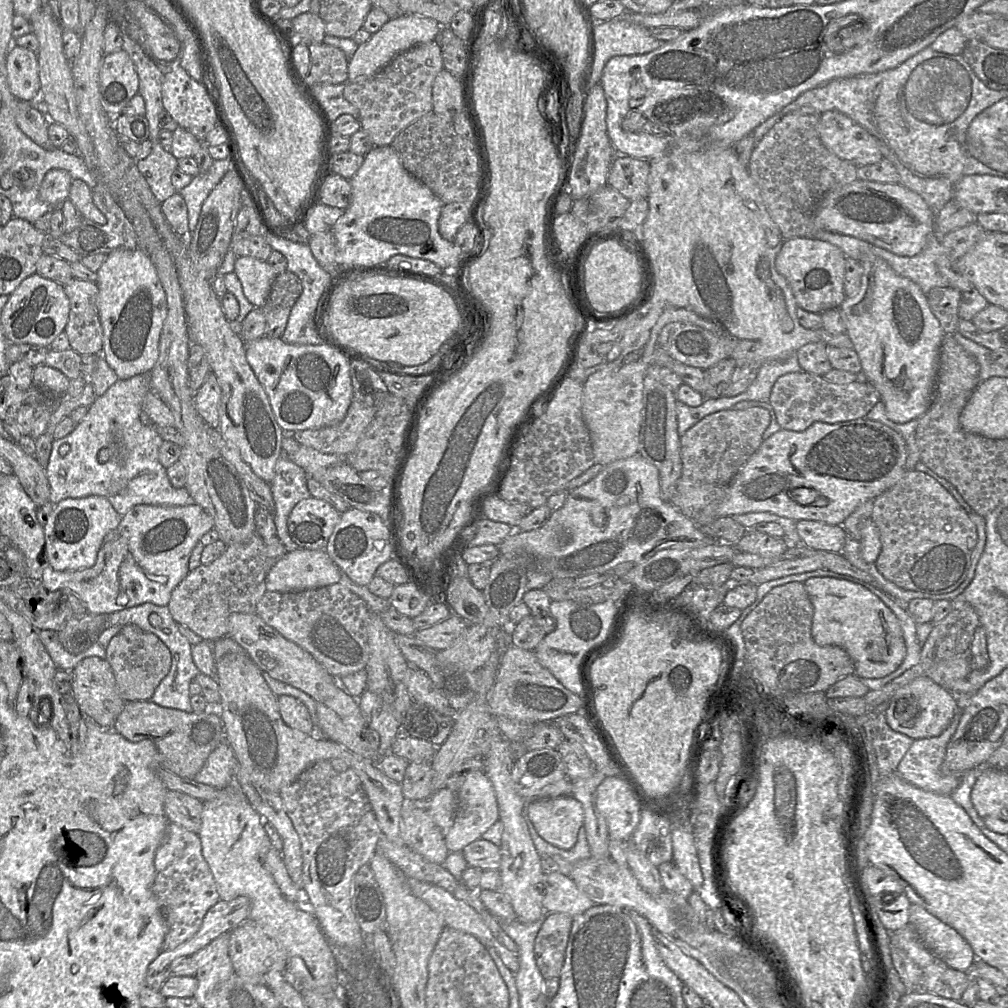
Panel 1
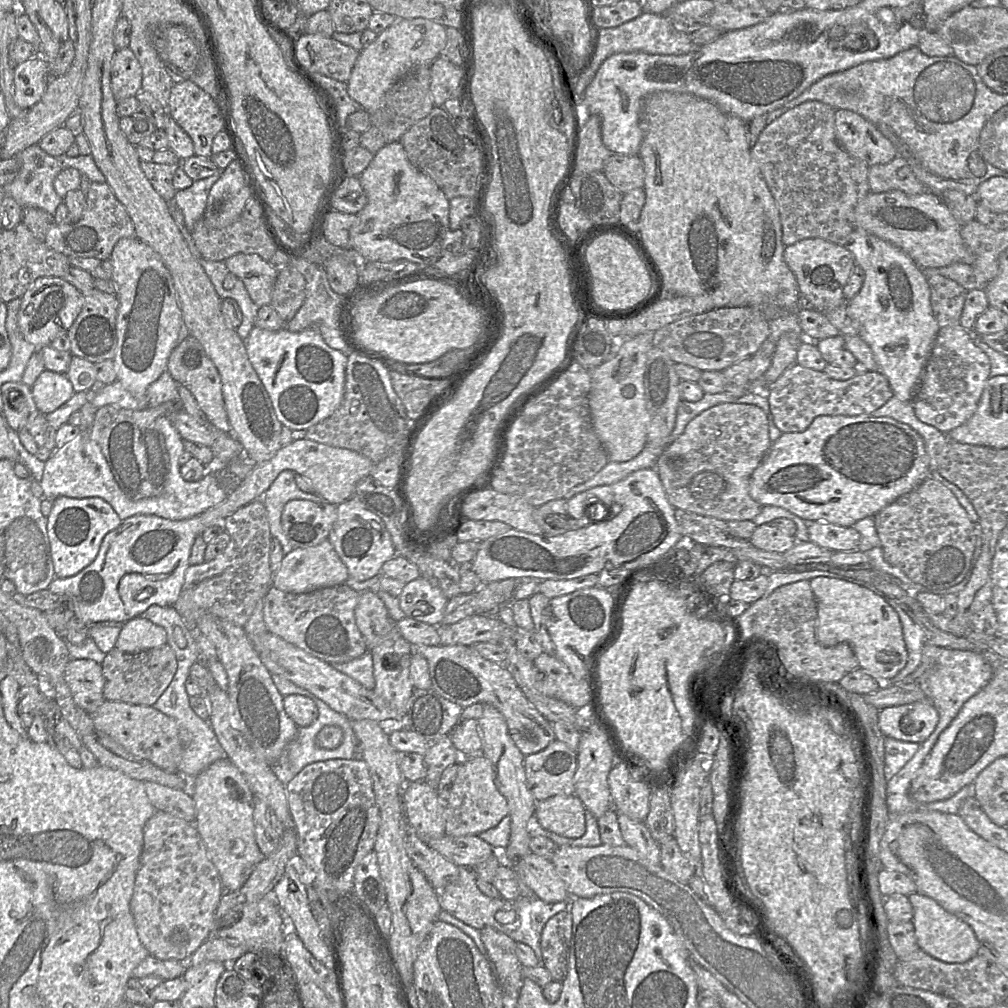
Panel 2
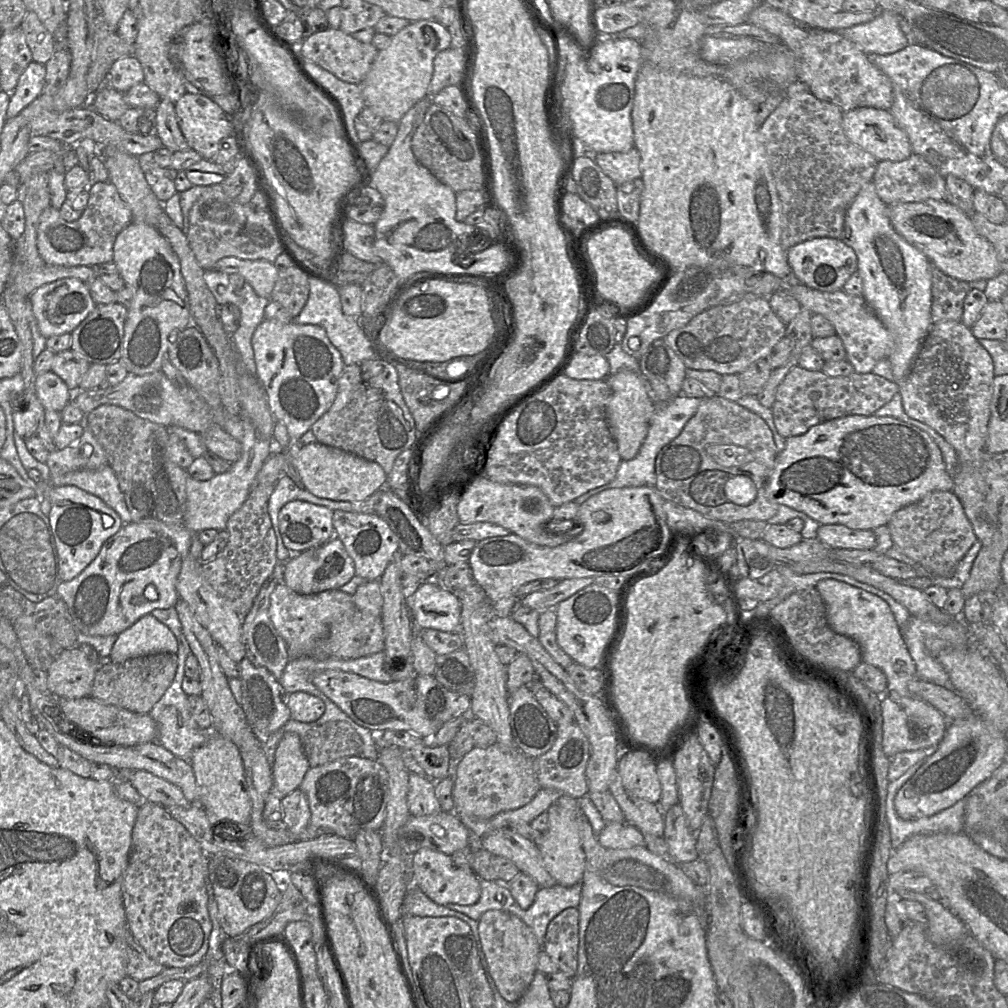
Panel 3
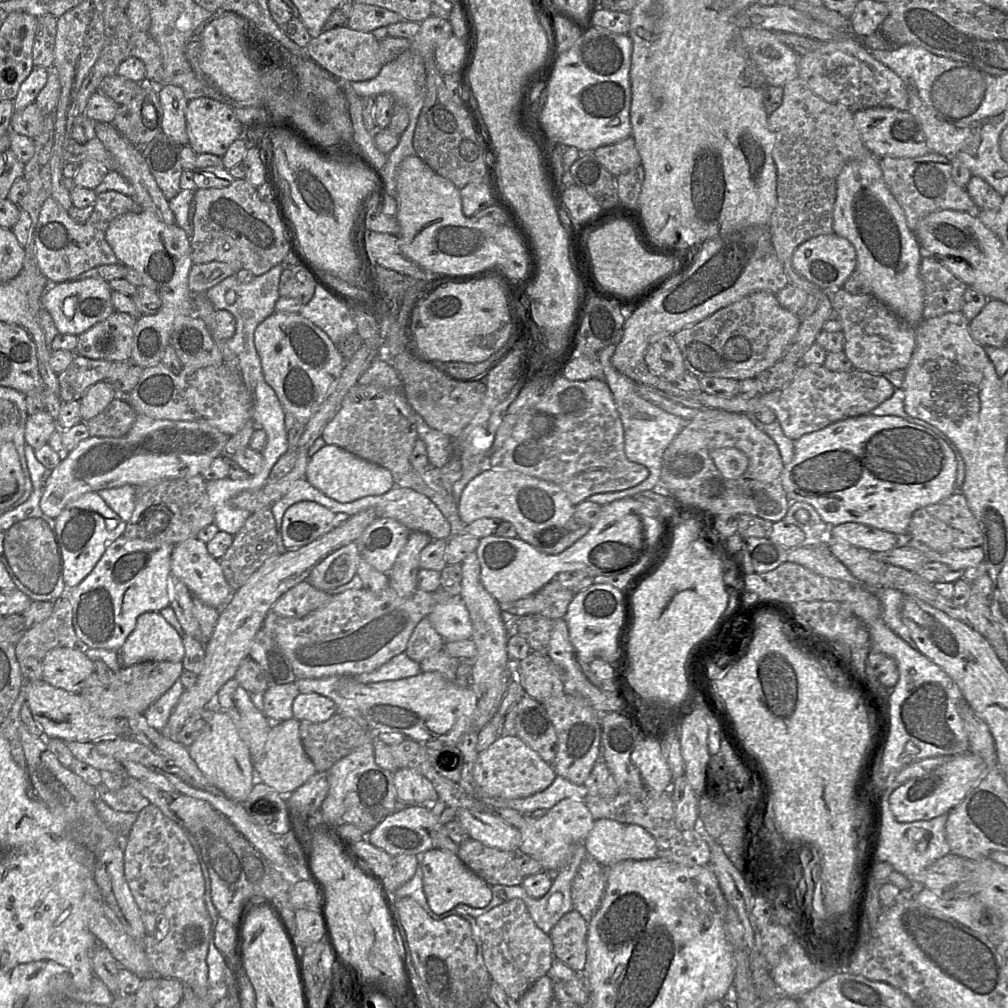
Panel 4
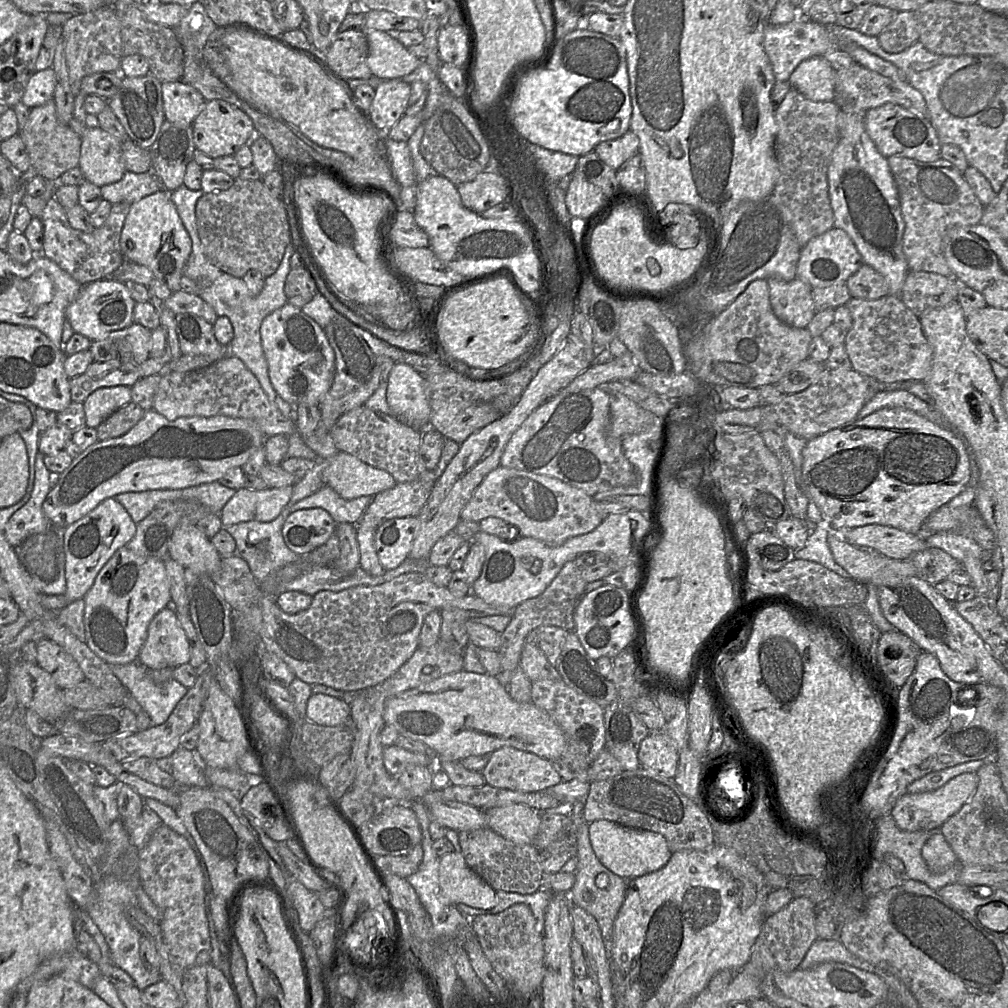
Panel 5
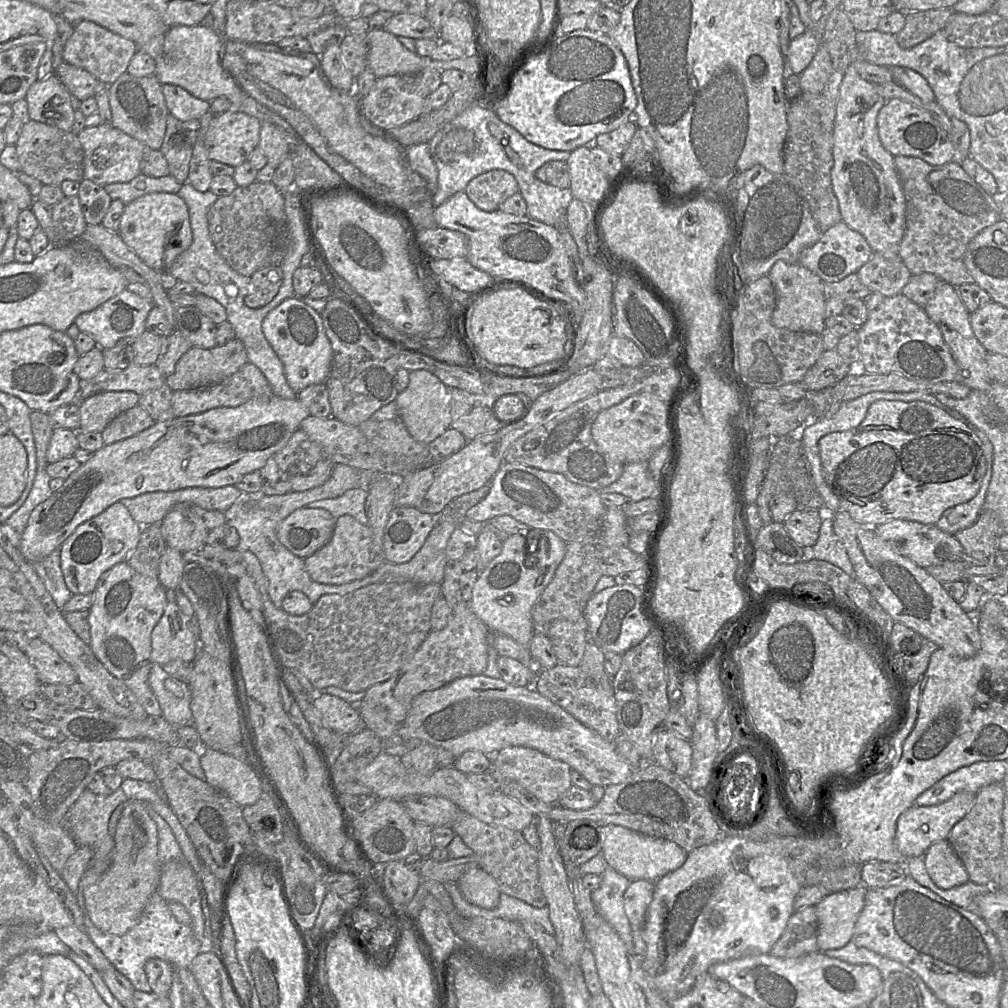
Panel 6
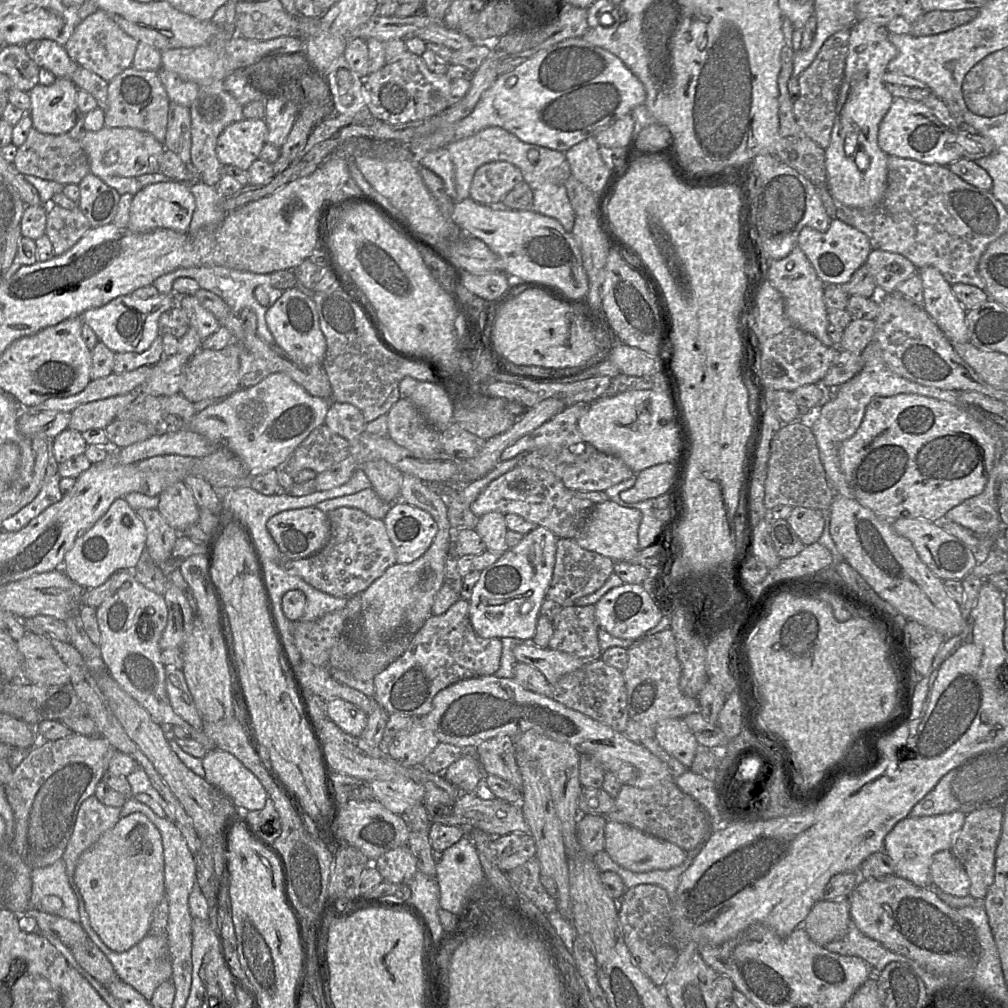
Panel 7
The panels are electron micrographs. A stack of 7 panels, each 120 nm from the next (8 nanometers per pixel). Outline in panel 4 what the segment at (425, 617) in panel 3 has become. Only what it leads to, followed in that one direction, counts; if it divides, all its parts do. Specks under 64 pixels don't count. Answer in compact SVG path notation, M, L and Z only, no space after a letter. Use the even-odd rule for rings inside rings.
M461 597L439 601L427 617L445 641L471 639L472 622Z

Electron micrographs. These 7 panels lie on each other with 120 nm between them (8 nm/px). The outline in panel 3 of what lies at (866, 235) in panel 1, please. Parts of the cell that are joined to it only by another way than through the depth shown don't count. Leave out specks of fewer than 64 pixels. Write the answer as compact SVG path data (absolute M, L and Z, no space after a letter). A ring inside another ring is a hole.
M928 199L889 204L888 215L895 231L946 275L969 283L992 279L1001 272L994 247L976 232L971 215L949 202Z

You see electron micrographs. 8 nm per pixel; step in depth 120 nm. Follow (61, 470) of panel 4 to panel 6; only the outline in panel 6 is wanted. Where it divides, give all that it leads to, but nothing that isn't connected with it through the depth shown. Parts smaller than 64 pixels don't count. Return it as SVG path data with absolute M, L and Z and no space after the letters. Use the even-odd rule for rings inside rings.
M273 395L270 398L251 399L237 407L218 407L198 414L156 421L151 427L134 436L112 444L104 444L64 480L61 488L53 491L47 500L35 507L18 549L30 563L42 560L55 549L60 549L63 542L79 525L124 498L189 487L235 485L246 474L260 470L272 455L285 446L293 433L300 428L301 422L309 415L308 409L297 397L284 399Z

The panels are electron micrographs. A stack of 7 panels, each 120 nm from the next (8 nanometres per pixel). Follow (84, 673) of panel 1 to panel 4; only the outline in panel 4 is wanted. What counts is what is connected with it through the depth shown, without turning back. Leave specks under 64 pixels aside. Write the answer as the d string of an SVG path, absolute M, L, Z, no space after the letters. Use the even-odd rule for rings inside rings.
M58 647L42 660L43 680L50 685L79 694L93 672L93 663L82 649Z

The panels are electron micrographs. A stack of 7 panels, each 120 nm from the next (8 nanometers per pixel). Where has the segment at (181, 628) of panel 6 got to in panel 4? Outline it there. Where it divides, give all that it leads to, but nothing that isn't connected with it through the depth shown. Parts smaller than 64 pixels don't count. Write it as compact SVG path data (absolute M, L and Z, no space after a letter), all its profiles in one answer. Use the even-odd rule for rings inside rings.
M146 612L137 619L136 626L118 651L122 667L146 661L182 662L185 656L183 638L160 612Z

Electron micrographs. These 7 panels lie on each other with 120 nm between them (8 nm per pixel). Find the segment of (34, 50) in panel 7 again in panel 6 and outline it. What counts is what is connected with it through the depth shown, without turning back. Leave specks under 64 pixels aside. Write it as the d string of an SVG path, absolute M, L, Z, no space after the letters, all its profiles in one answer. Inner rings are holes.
M63 61L55 74L76 101L95 96L105 84L88 71Z

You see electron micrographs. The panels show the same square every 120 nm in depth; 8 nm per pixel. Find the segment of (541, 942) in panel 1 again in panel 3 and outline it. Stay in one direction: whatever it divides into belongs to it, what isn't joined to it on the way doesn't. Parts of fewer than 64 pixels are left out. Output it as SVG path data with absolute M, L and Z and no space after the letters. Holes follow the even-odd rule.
M567 908L554 917L546 931L543 950L570 978L578 968L579 911Z

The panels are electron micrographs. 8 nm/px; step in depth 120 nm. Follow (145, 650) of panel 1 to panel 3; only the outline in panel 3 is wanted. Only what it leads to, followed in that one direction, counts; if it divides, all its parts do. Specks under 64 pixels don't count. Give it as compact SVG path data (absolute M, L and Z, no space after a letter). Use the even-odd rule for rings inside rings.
M155 653L133 657L122 663L107 662L95 674L90 697L131 712L148 714L172 683L178 667L173 653Z

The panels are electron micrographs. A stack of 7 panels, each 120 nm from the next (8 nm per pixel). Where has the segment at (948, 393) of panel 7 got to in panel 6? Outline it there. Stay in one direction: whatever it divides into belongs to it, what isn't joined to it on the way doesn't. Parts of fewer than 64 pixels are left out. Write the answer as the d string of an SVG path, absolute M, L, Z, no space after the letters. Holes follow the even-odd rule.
M875 391L860 396L858 398L843 402L840 408L838 409L838 411L833 416L818 419L811 426L806 427L806 429L803 432L801 441L810 466L813 482L817 491L823 498L826 508L833 513L841 512L839 511L839 499L830 489L824 478L824 472L821 463L820 451L819 451L819 440L829 433L847 431L856 428L858 425L860 425L860 423L865 418L870 405L877 400L903 401L903 402L922 401L934 405L938 408L941 408L947 411L952 417L964 421L963 417L959 413L952 411L946 406L944 406L933 394L922 392L922 391L912 391L912 392Z

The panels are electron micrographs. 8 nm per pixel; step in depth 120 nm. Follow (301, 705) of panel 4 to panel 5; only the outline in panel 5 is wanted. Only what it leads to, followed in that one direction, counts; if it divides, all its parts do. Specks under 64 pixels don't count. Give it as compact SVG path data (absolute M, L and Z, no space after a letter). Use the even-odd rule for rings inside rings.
M313 693L307 703L305 718L321 726L337 726L351 717L351 706L342 698Z

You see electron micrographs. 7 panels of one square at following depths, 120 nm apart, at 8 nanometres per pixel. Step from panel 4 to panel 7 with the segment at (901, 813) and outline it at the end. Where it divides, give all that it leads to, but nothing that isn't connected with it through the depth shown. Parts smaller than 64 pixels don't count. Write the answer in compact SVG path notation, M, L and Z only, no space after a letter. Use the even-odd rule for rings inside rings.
M955 811L935 816L908 816L900 820L884 841L884 852L893 861L895 875L919 887L930 887L930 867L934 854L942 850L951 850L953 836L962 828L965 819L965 813Z

